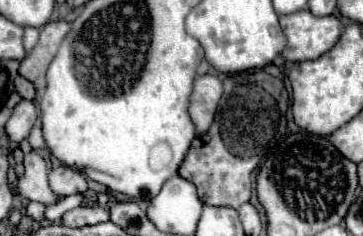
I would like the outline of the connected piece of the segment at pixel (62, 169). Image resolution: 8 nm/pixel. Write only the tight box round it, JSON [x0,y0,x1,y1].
[48,165,88,197]

